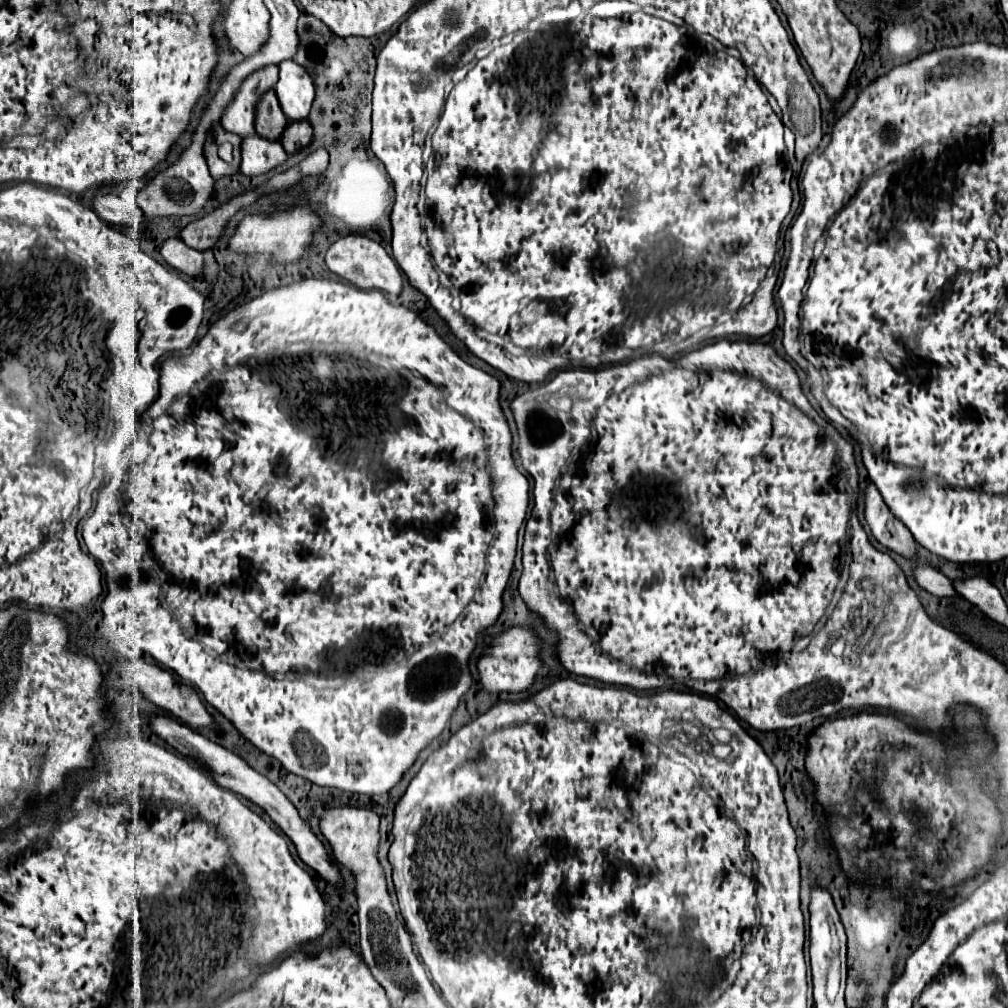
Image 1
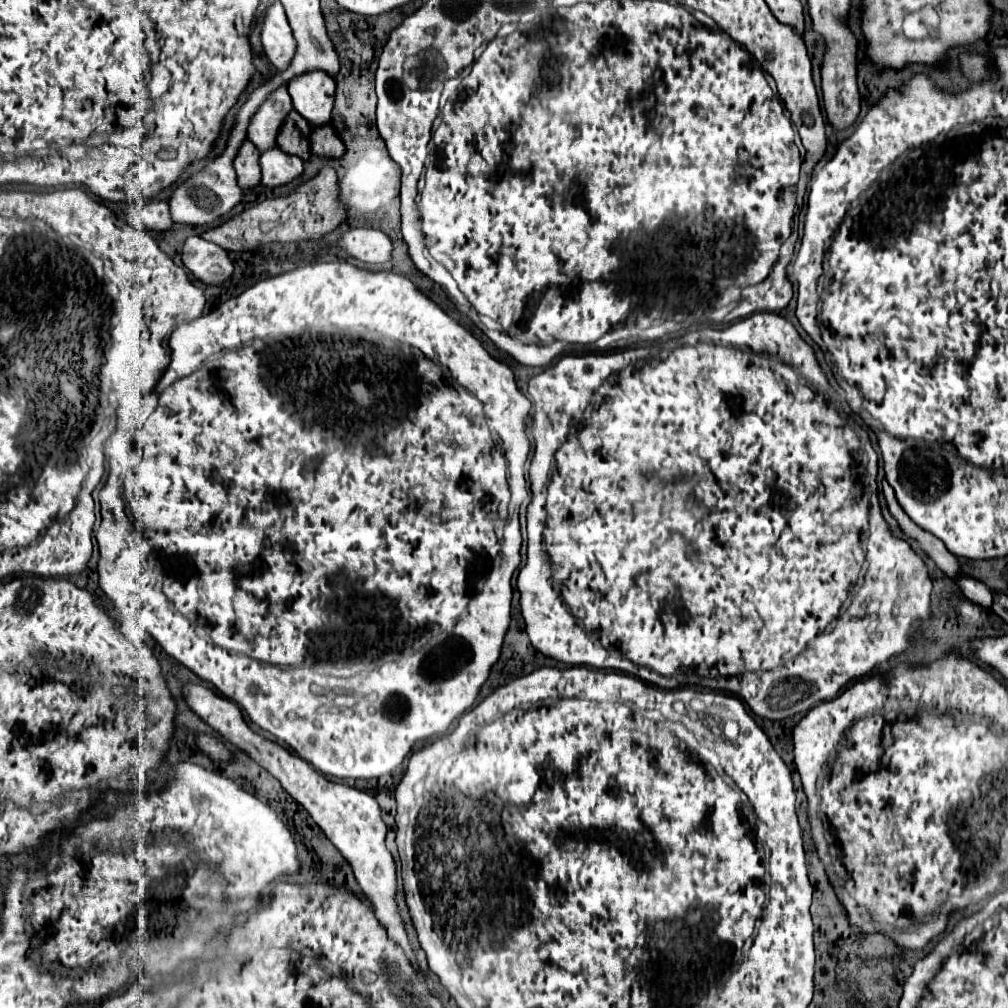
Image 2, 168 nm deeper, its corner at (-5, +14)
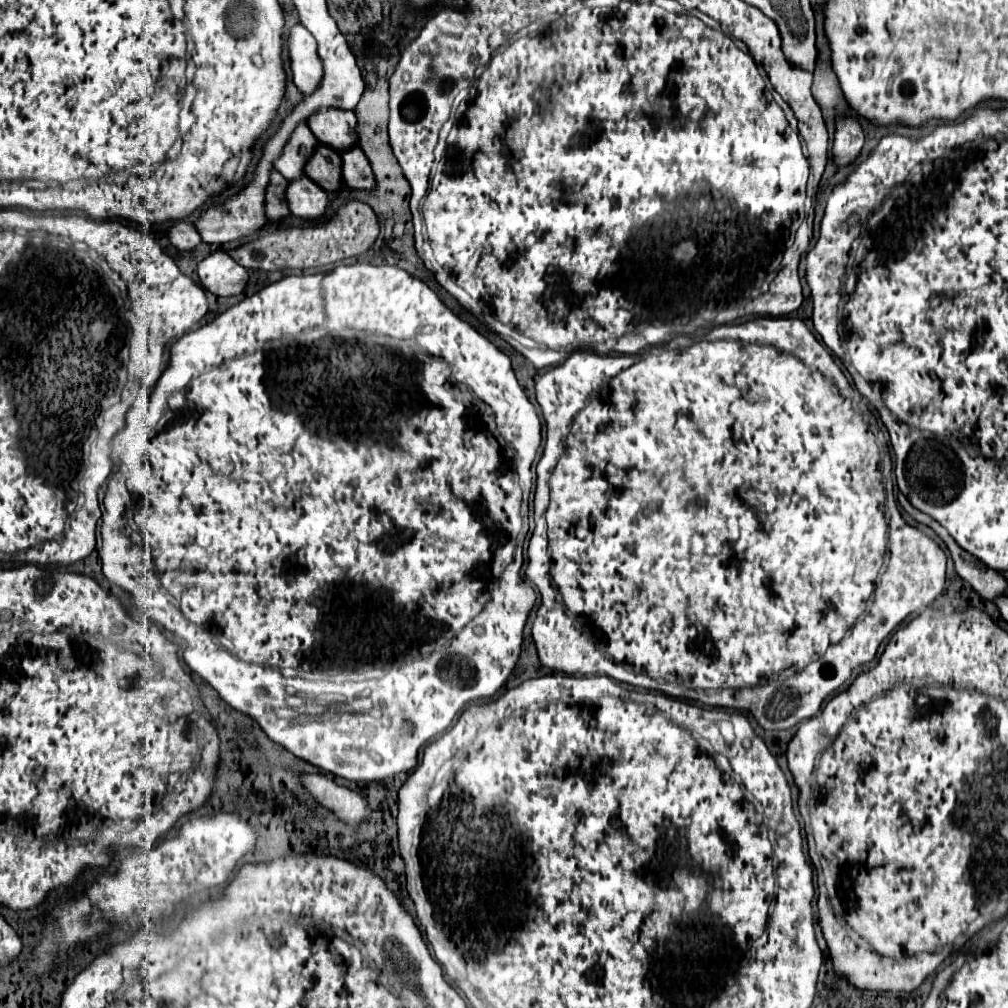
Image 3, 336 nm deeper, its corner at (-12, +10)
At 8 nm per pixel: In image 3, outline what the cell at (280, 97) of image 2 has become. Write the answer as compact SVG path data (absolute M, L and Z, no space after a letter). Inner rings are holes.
M299 123L295 127L295 131L291 133L289 141L285 143L281 155L275 159L275 169L285 177L285 179L293 179L297 175L303 173L303 165L309 159L309 153L315 147L315 137L311 133L311 129L307 127L307 123Z

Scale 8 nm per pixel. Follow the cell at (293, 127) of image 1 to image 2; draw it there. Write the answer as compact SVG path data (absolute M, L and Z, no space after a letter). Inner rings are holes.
M322 125L322 127L314 127L312 135L312 153L316 153L318 157L326 157L326 159L340 159L344 155L344 143L338 137L336 129L332 125Z

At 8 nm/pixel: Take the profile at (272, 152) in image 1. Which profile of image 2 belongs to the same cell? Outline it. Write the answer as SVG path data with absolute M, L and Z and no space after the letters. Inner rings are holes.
M278 147L262 153L260 165L262 165L264 187L272 187L272 189L288 185L304 173L302 159L288 155L288 153L282 153L282 149L278 149Z

